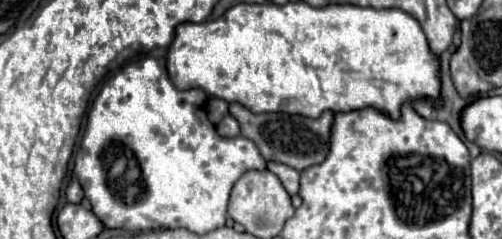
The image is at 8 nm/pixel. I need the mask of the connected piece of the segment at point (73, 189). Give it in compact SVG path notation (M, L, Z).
M72 178L70 184L68 184L68 188L66 188L66 200L68 200L68 202L80 202L82 196L84 196L84 194L82 194L82 188L80 188L78 180Z

